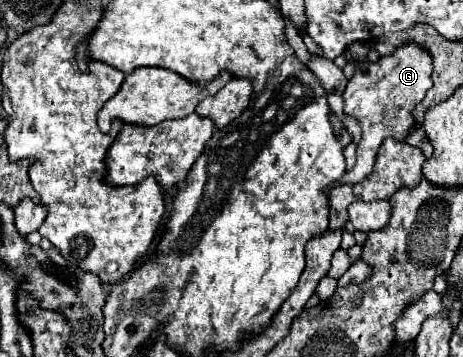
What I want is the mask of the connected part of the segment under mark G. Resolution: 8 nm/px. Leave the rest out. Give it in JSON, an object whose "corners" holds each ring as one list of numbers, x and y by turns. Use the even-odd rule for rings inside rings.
{"corners":[[408,43,406,47,398,47,394,55,390,57,382,57,378,59,376,63,358,63,356,69,354,69,354,75,350,77,348,85,346,85,346,91,344,91,344,115,348,117,354,117,360,127,362,127,362,139,360,143,356,145,356,165,352,171,346,171,342,175,342,179,338,183,350,183,350,185,356,185,360,179,364,179,372,167,374,167,374,161,376,161,376,151,378,147,382,145,382,141,386,137,394,137,398,141,402,141,408,133,408,129,414,125,414,119,412,119,412,109,424,99,426,91,432,87,432,57,430,53,426,53,424,47,420,47,418,43]]}

